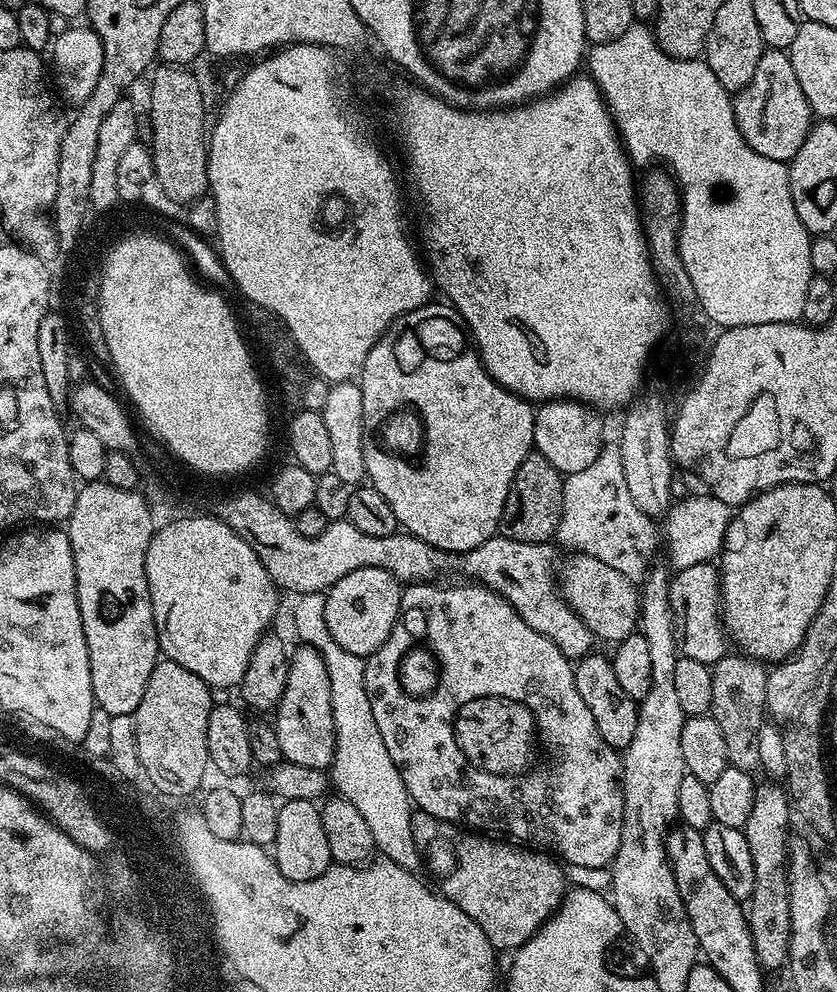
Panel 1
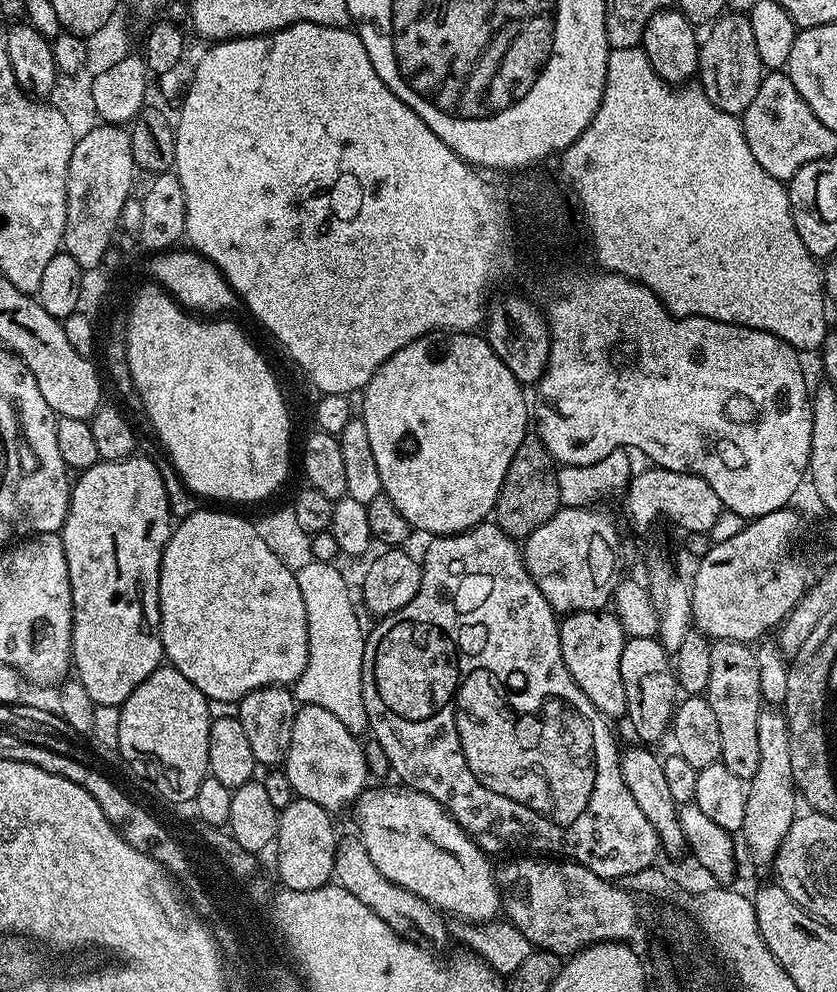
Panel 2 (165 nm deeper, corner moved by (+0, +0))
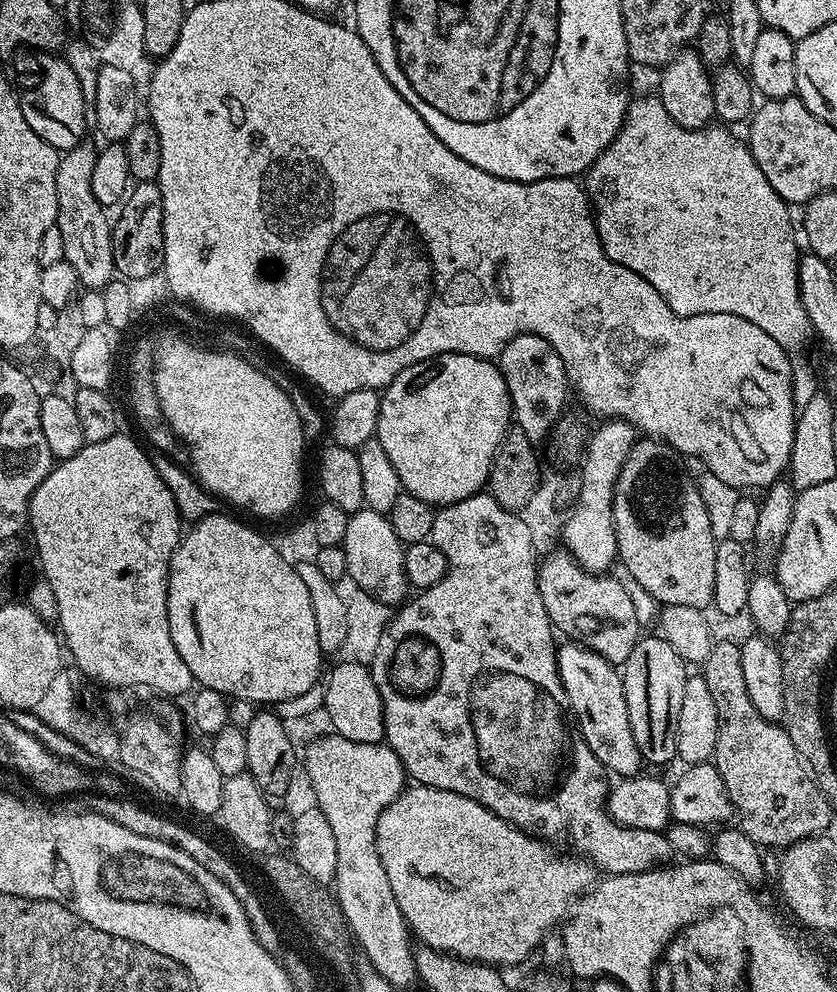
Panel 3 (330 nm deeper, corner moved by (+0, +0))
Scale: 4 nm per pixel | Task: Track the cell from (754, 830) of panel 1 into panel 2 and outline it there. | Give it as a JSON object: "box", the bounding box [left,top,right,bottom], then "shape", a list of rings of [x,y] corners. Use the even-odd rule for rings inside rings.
{"box":[744,706,798,865],"shape":[[[768,706],[758,718],[758,770],[747,781],[744,844],[756,864],[771,865],[792,821],[798,815],[798,789],[792,780],[789,757],[789,731],[783,711]]]}

